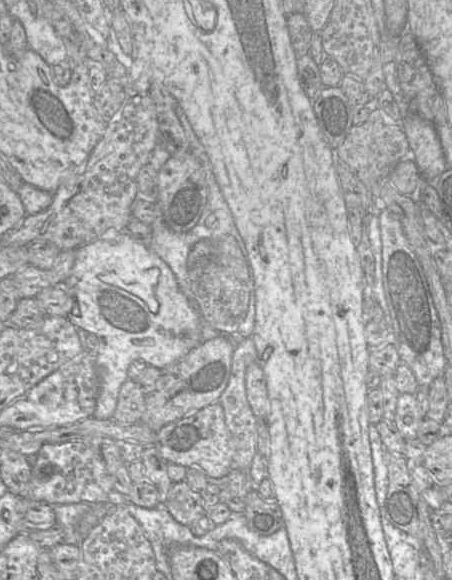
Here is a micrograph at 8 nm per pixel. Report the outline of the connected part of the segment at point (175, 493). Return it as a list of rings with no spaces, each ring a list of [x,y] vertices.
[[[185,480],[172,485],[164,506],[177,522],[188,527],[205,514],[204,503],[201,494],[198,491],[193,490]]]

